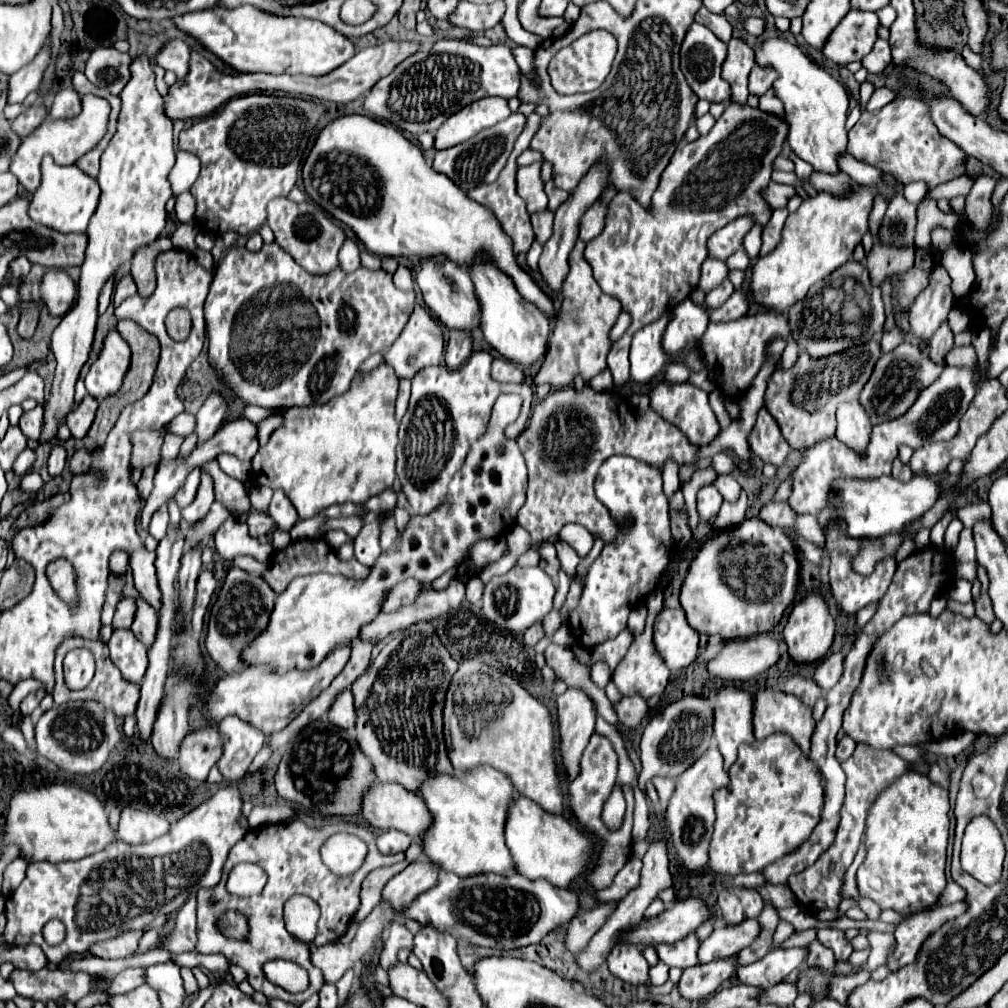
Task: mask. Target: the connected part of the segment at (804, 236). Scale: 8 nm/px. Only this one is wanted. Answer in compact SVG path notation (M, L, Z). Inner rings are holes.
M856 186L850 198L834 198L832 194L816 194L802 202L802 206L786 218L782 240L776 250L760 256L752 266L750 294L752 300L764 308L784 314L790 306L804 300L810 286L824 280L836 268L852 260L854 246L868 232L868 214L878 190Z

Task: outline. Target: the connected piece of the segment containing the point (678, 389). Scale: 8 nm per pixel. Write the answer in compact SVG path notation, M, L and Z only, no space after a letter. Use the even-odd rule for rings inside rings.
M660 380L650 390L650 404L652 404L652 410L656 410L666 422L672 422L678 430L682 430L682 434L694 446L706 446L720 434L720 424L716 420L714 410L708 404L708 394L698 390L696 386L690 386L688 382L684 382L684 384L666 384L666 382Z

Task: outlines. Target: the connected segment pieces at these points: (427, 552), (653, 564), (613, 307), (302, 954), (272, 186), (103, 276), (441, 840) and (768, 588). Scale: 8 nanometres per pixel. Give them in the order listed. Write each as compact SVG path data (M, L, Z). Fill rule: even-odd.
M500 394L494 408L492 408L492 418L490 418L490 430L474 444L474 450L470 450L462 470L454 476L450 482L450 504L438 508L430 516L412 516L406 530L402 532L402 540L398 548L388 550L378 558L378 564L372 568L372 574L362 580L354 582L342 576L332 576L332 574L314 574L314 576L300 576L294 578L288 588L276 598L274 610L270 614L270 622L264 632L260 632L240 654L240 660L246 666L260 666L266 664L274 672L284 674L292 668L298 670L308 670L318 666L322 658L328 656L336 646L348 644L358 636L358 630L376 618L382 606L382 598L386 596L386 590L394 586L394 582L400 582L402 578L416 578L424 584L430 580L438 578L446 570L452 570L458 566L458 562L464 558L466 550L480 538L502 538L508 534L508 530L516 522L516 514L522 508L522 502L526 500L526 488L528 488L528 470L524 464L524 456L516 444L516 440L508 440L504 436L504 428L512 424L522 408L522 398L518 394Z
M630 456L608 458L596 476L596 496L608 506L614 518L632 516L634 526L626 534L620 532L610 546L604 546L590 566L580 604L570 620L584 648L594 648L596 644L612 640L626 628L632 608L656 590L656 582L664 574L672 550L668 500L662 492L662 472L656 466Z
M578 240L574 250L570 252L570 272L562 284L564 302L562 310L550 340L550 352L546 356L546 362L542 364L538 376L534 378L536 384L550 384L556 388L566 388L572 384L576 376L582 376L584 380L590 380L592 376L606 370L606 356L612 348L610 342L610 330L618 320L618 314L622 312L622 304L618 304L616 298L602 292L598 282L592 276L590 264L582 258L584 242Z
M288 820L288 822L278 822L278 824L268 824L268 826L258 826L254 830L250 830L250 834L246 834L246 838L242 838L242 842L238 842L222 868L222 880L214 890L198 890L196 900L198 900L198 944L196 944L196 952L200 954L224 954L228 960L232 960L232 964L242 966L248 972L248 982L262 994L266 994L266 998L280 998L288 1004L296 1004L300 1006L302 1002L306 1002L312 994L316 994L320 990L322 982L322 974L318 974L318 970L314 970L314 966L310 966L310 950L308 944L292 938L292 934L286 930L284 924L284 904L290 896L294 894L312 894L312 900L320 906L320 920L318 920L318 934L314 938L314 946L324 946L330 942L336 942L346 930L348 924L352 920L352 914L356 914L358 904L360 904L360 886L362 880L376 870L378 866L386 866L386 864L396 864L400 860L406 858L404 852L398 854L382 854L376 848L376 836L366 830L364 826L356 826L352 822L338 822L338 824L328 824L322 830L312 830L308 828L304 822L298 820ZM336 832L348 832L358 836L360 840L364 840L370 848L370 854L366 858L366 864L352 876L348 878L338 878L334 876L324 862L320 862L320 846ZM240 862L252 862L258 864L266 874L268 874L268 884L266 888L258 894L258 896L250 896L250 898L242 898L242 896L234 896L226 890L226 874ZM210 898L216 898L218 904L210 904ZM227 911L242 912L248 918L248 936L244 940L236 940L236 938L228 938L224 936L218 929L218 919ZM276 958L284 958L284 960L292 960L298 966L302 966L308 972L310 978L310 986L300 992L300 994L290 994L284 988L270 984L262 972L262 964L268 960L276 960Z
M248 94L242 98L232 98L210 118L194 122L190 128L182 130L178 148L196 154L202 162L200 176L190 188L198 202L196 220L212 234L234 230L240 236L248 236L260 230L260 226L266 222L268 202L276 196L288 196L296 186L310 136L314 134L314 128L324 112L326 106L312 98L302 98L300 94Z
M146 54L134 56L130 64L132 78L120 92L122 110L118 116L116 134L102 154L98 184L102 196L88 234L86 260L82 264L82 276L78 284L78 300L66 312L62 322L52 334L52 352L56 356L56 378L52 386L52 398L44 412L44 432L40 440L52 438L58 432L58 420L64 418L74 406L74 384L88 360L88 352L94 340L94 328L98 318L98 294L104 282L116 272L118 266L132 260L134 250L154 242L166 224L166 202L172 196L168 174L174 166L172 146L172 122L162 114L162 96L154 84L154 72Z
M480 766L470 774L458 774L454 778L444 774L440 778L426 780L420 794L434 820L434 826L422 840L424 852L434 864L460 878L490 872L498 876L516 874L514 860L504 840L504 824L508 808L518 798L518 792L504 772Z
M760 518L744 520L738 528L716 534L690 564L686 580L680 590L680 604L686 610L686 618L700 634L720 636L724 640L750 638L756 634L770 632L784 616L784 612L794 604L798 594L800 580L800 562L792 546L792 540L780 530L772 528Z

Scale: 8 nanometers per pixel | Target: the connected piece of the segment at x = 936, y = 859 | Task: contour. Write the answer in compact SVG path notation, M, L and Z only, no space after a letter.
M906 772L874 798L866 818L866 858L858 868L860 896L874 900L882 910L922 912L932 906L946 888L946 844L948 844L948 790L930 782L926 774Z

